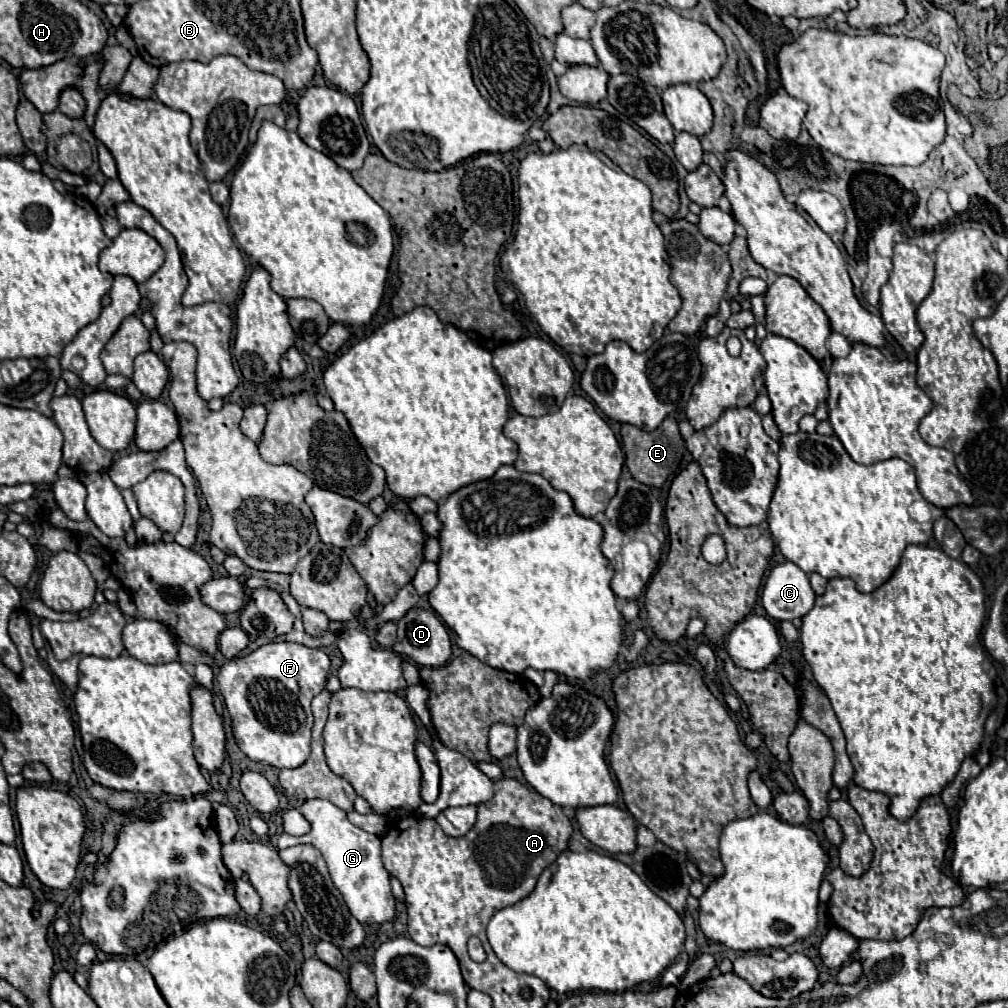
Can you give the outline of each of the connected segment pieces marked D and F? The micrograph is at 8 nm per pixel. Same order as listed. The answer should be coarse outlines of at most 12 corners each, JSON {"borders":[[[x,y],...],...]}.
{"borders":[[[410,609],[392,651],[442,667],[452,645],[434,611]],[[268,643],[218,675],[238,747],[278,769],[310,755],[322,649]]]}

